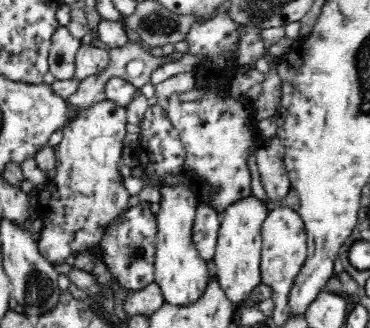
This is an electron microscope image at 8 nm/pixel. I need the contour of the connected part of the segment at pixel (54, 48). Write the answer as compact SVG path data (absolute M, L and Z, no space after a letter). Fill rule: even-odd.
M59 25L52 33L49 71L57 80L74 78L75 53L80 44L80 39L73 37L67 26Z

